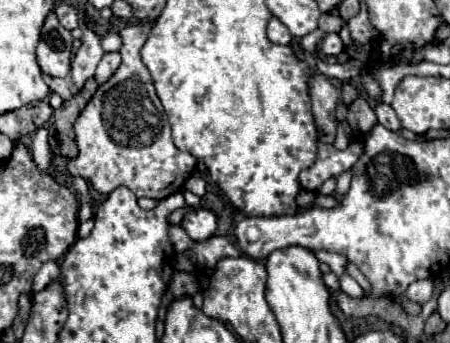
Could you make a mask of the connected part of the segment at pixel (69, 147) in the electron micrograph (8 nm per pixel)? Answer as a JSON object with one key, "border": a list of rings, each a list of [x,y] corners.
{"border":[[[89,79],[83,87],[83,93],[75,95],[71,101],[65,101],[63,107],[53,111],[53,121],[47,127],[49,129],[49,145],[55,147],[53,155],[59,159],[75,159],[77,157],[77,145],[75,145],[75,133],[73,133],[73,123],[77,121],[79,113],[85,109],[85,105],[91,101],[97,81]]]}

